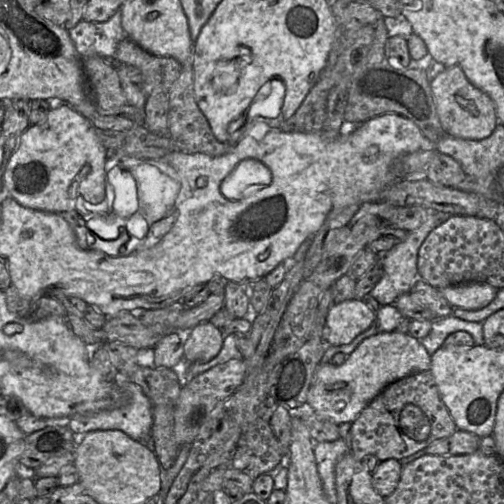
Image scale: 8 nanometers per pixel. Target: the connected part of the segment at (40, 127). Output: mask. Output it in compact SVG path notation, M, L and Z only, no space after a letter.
M51 103L51 108L46 116L46 118L40 122L39 124L30 125L22 134L19 145L15 152L10 157L7 166L5 168L4 176L3 176L3 193L4 196L10 196L15 199L20 205L39 210L44 212L51 212L60 214L65 211L69 211L69 187L72 183L78 181L79 185L79 193L83 197L83 199L89 203L97 204L105 199L105 163L107 160L108 150L101 143L98 134L96 133L96 128L92 125L92 123L79 114L75 109L65 103Z

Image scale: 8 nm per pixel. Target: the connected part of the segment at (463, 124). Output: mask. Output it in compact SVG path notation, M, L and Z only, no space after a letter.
M459 66L448 67L431 80L430 89L436 111L446 134L463 138L481 140L487 138L498 124L496 106L482 90L475 87Z

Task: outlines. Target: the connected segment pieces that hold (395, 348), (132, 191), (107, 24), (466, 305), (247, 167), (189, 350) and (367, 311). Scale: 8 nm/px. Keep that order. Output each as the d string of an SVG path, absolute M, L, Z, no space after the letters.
M377 333L364 339L341 365L319 363L308 392L307 403L317 415L335 424L352 423L387 385L409 374L429 370L430 366L431 355L409 333Z
M114 166L107 174L113 188L114 200L112 210L119 217L127 217L137 210L137 187L129 171Z
M118 9L105 22L81 20L69 30L69 36L81 58L99 56L115 60L119 43L128 36L121 26L121 10Z
M468 282L438 288L453 308L476 310L487 306L496 296L498 289L483 282Z
M247 159L238 163L234 170L222 181L221 191L232 194L230 199L239 199L248 186L267 185L271 182L271 171L262 162Z
M203 322L186 333L184 359L189 363L206 363L221 350L224 335L212 323Z
M363 300L335 303L328 311L322 338L331 345L345 345L368 329L376 313Z

